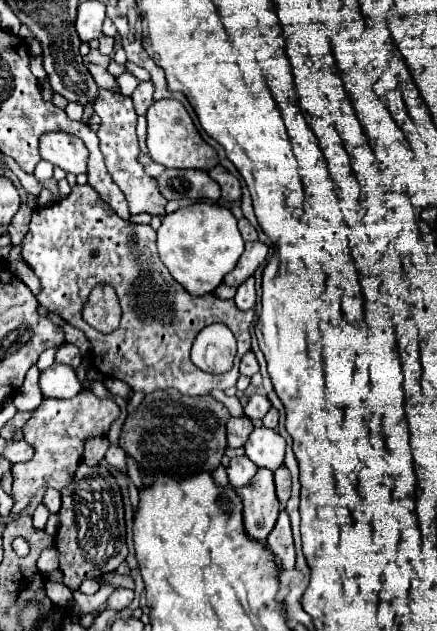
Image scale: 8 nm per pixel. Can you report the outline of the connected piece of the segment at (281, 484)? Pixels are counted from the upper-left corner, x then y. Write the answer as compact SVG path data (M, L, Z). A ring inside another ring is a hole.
M284 465L274 471L274 485L276 485L278 501L284 505L288 501L288 497L290 497L290 473L288 473L288 469Z

